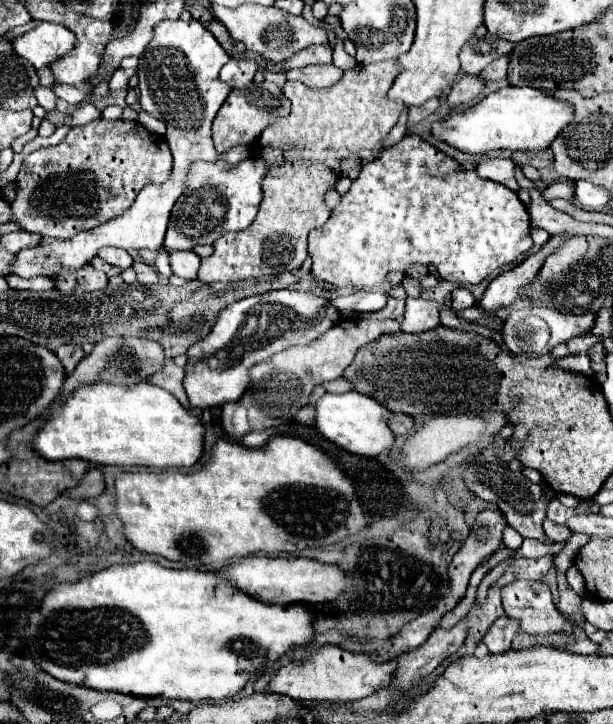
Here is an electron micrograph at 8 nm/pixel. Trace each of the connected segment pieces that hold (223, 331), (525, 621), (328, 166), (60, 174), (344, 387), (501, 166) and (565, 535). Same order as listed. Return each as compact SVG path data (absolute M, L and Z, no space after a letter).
M281 289L281 291L273 291L265 295L251 295L247 299L241 299L229 305L225 311L221 311L213 331L201 343L195 343L187 351L189 363L185 365L183 385L185 385L191 407L213 409L225 403L239 401L251 383L251 375L249 375L251 367L267 361L269 357L285 351L287 347L311 343L313 339L321 337L329 327L333 327L339 321L339 317L341 317L339 311L329 303L329 299L311 295L307 291L289 291L289 289Z
M513 581L501 589L503 609L521 621L521 629L531 635L571 633L567 617L551 601L551 589L543 581Z
M389 59L357 65L327 89L309 87L301 81L285 83L283 93L291 101L289 117L269 125L257 139L255 153L269 163L259 213L247 229L225 233L213 243L213 255L203 259L199 267L201 283L257 279L301 267L307 257L309 231L325 225L331 215L323 203L323 195L335 187L339 163L353 153L363 159L377 157L383 149L381 141L397 123L405 105L387 97L397 75L397 59Z
M97 119L81 127L71 127L69 135L55 147L45 147L31 153L17 177L17 199L11 205L13 221L31 233L41 233L43 237L69 239L79 231L93 229L107 219L121 215L129 209L137 193L149 183L165 183L171 171L171 151L163 135L149 133L135 121L107 121Z
M339 377L339 379L331 381L331 383L325 383L325 385L323 385L323 389L325 389L325 391L329 391L329 393L347 393L351 387L349 387L349 381L347 381L347 379Z
M481 159L475 167L475 173L483 179L497 181L497 183L517 191L519 185L513 177L513 169L515 169L515 163L511 159Z
M549 519L543 521L543 529L545 529L545 535L549 537L551 543L565 543L571 537L571 531L567 525L559 525L559 523L553 523Z

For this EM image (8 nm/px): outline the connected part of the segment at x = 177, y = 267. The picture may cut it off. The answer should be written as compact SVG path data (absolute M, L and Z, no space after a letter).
M169 251L169 263L175 275L185 277L185 279L197 279L197 267L199 267L199 257L193 251Z

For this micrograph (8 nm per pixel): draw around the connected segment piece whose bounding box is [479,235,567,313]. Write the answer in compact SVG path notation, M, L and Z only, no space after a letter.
M561 235L561 237L551 237L543 249L537 253L537 255L531 255L527 257L521 265L517 265L513 271L507 271L507 273L501 273L497 279L493 279L489 283L489 287L485 289L485 295L483 299L479 301L479 309L483 313L493 313L501 307L507 307L515 301L517 297L517 291L527 285L541 269L543 265L543 259L547 259L547 255L551 251L555 251L563 241L567 239L567 235Z

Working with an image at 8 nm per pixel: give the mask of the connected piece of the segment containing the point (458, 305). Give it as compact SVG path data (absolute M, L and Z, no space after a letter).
M455 287L453 289L453 301L451 301L453 311L467 309L467 307L473 307L473 305L475 305L475 297L471 295L469 289L465 289L465 287Z

